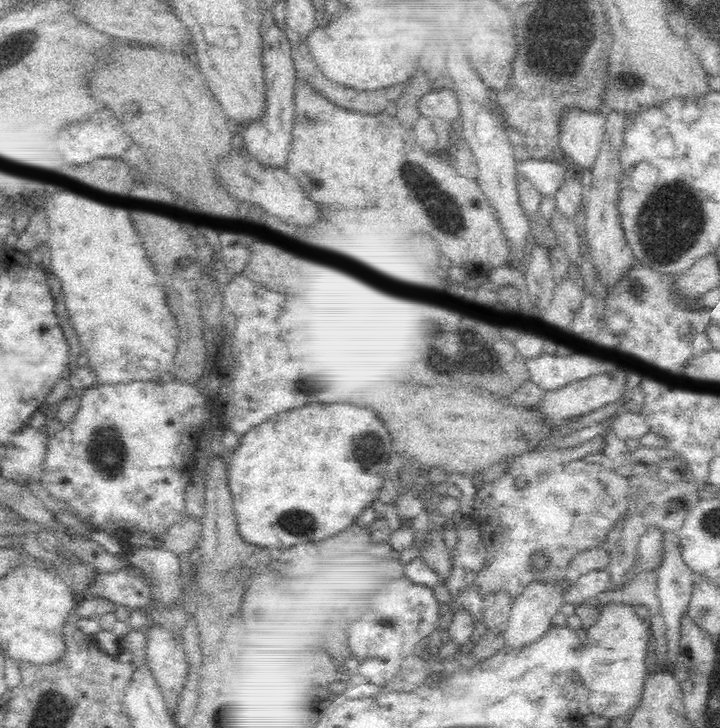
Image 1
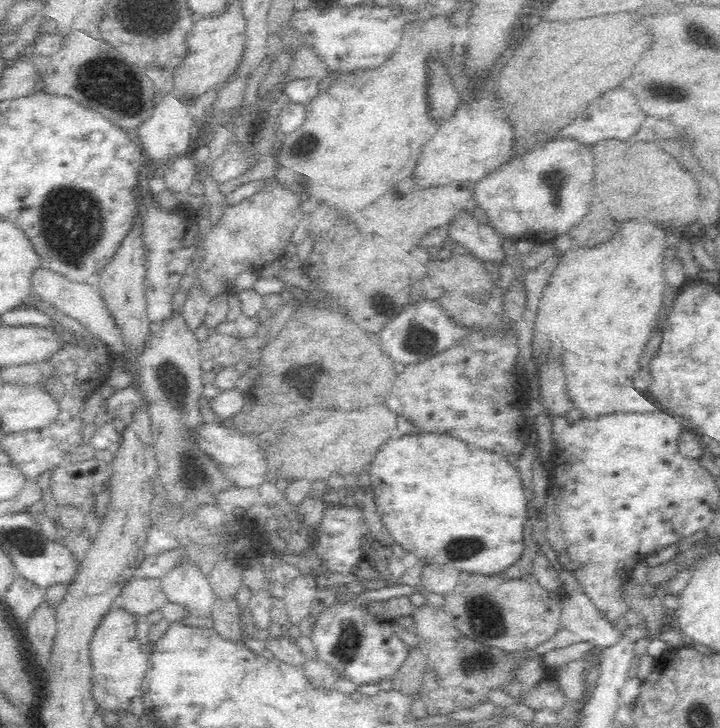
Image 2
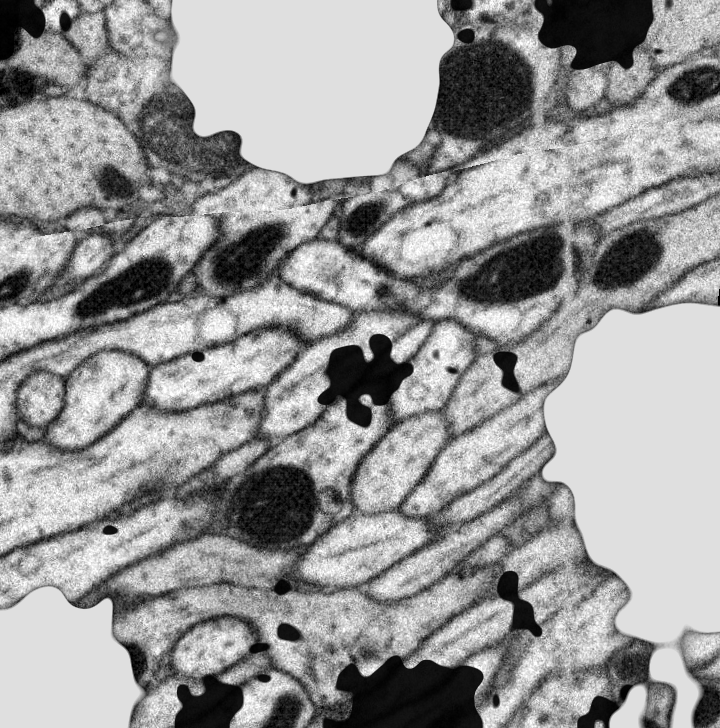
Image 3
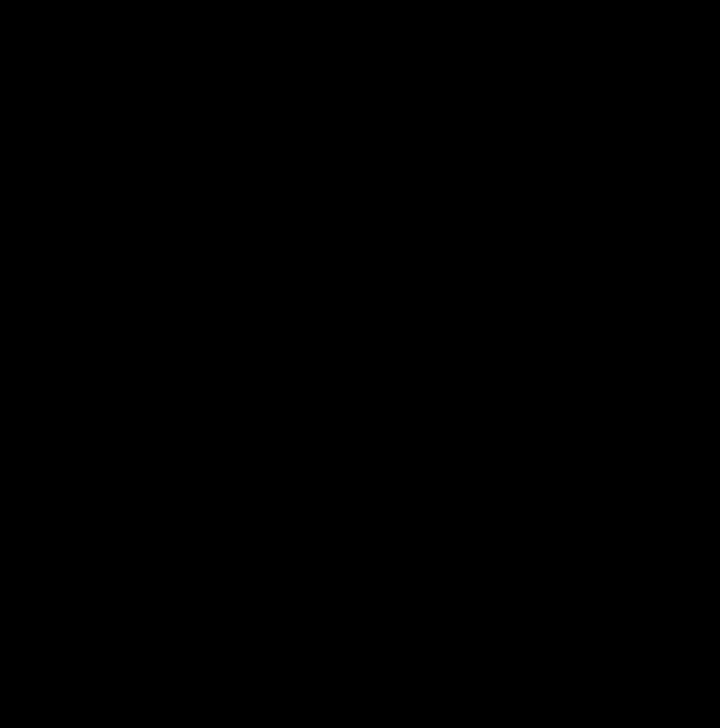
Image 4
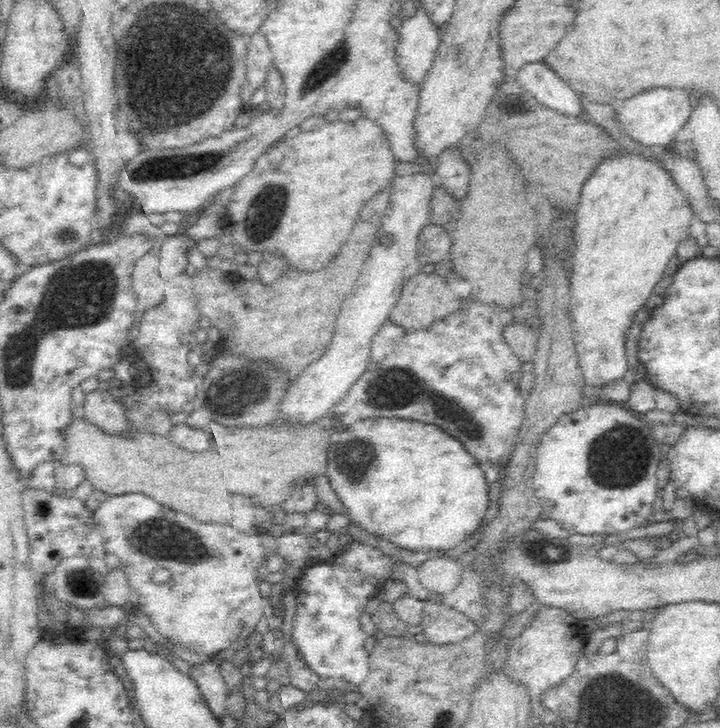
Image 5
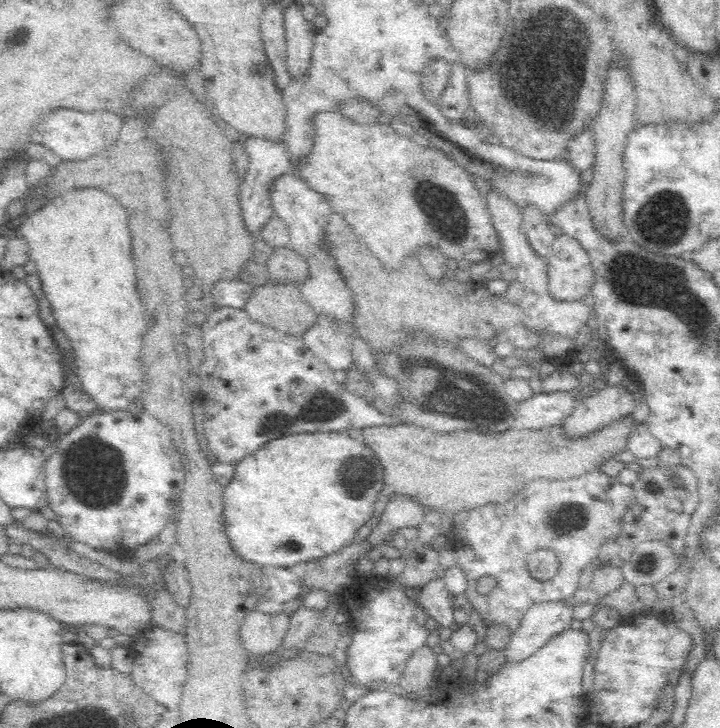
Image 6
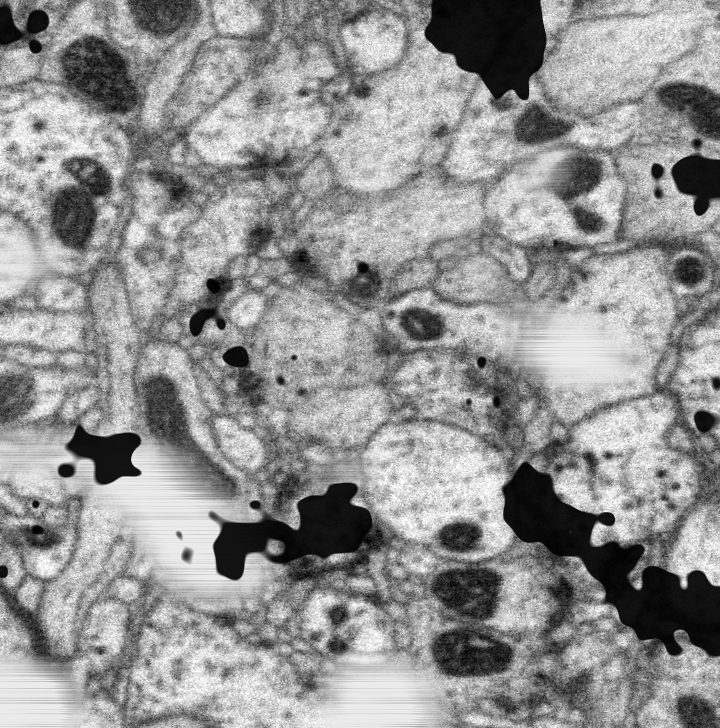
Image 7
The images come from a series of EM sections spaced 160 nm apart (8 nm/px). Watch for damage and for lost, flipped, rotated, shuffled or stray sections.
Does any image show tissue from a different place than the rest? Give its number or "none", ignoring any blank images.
3

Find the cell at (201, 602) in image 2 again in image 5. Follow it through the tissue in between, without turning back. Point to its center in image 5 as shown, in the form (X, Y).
(209, 677)

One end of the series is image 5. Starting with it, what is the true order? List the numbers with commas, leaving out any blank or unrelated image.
5, 6, 1, 2, 7

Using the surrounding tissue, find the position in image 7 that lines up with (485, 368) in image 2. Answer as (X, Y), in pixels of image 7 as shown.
(470, 359)

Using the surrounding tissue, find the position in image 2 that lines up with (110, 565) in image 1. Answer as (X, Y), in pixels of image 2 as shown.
(636, 591)

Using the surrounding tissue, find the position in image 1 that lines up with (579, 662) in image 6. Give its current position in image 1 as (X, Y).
(572, 664)

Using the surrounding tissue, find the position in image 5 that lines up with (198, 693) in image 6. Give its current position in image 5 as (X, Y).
(516, 676)

